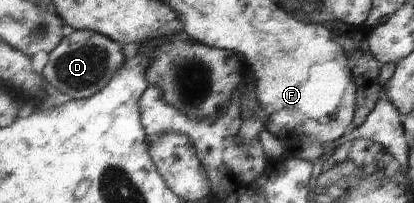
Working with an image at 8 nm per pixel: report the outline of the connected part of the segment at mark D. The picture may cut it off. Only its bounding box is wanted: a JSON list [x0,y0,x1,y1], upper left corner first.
[40,29,125,100]

